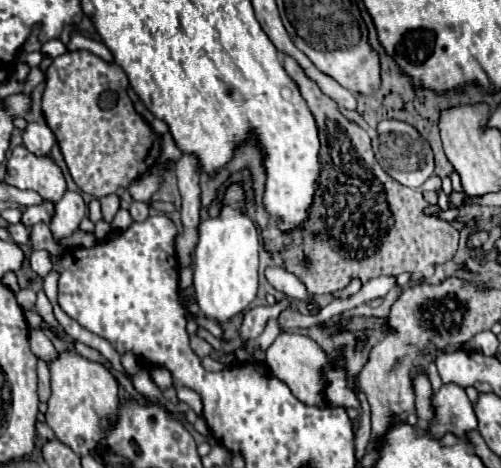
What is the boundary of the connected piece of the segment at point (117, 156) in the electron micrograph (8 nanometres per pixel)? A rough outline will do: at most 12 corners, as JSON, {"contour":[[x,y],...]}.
{"contour":[[54,58],[46,124],[76,186],[102,198],[160,156],[128,76]]}

